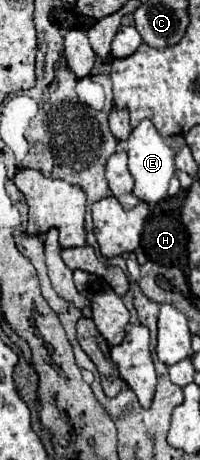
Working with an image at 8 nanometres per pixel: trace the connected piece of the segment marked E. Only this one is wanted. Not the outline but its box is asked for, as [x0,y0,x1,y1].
[128,119,176,203]

